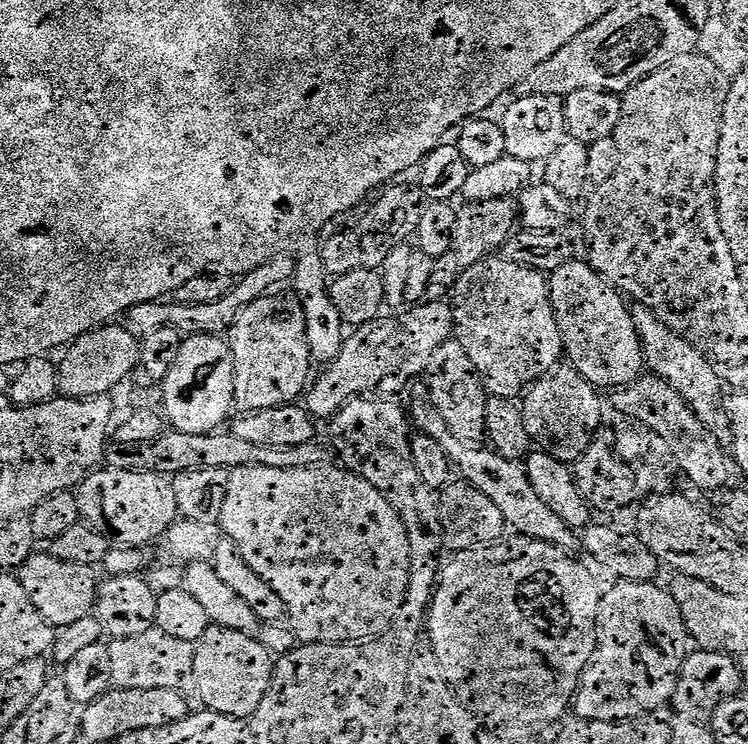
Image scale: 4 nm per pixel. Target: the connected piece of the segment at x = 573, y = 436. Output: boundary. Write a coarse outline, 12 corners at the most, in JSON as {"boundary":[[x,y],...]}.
{"boundary":[[557,367],[523,397],[539,451],[579,460],[602,428],[600,396]]}

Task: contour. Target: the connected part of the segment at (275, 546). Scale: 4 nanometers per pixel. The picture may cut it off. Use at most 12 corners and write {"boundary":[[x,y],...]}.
{"boundary":[[229,471],[219,531],[300,644],[402,610],[410,542],[360,476]]}

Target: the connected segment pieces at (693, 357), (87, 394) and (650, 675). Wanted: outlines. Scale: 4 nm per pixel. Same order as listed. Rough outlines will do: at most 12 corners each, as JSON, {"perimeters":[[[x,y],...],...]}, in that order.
{"perimeters":[[[633,307],[647,371],[722,442],[732,427],[717,365]],[[113,322],[59,357],[59,395],[108,396],[133,375],[141,341]],[[616,580],[574,712],[618,724],[671,701],[690,637],[656,582]]]}

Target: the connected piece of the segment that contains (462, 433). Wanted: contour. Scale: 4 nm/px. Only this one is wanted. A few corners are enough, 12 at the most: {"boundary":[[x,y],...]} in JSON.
{"boundary":[[451,338],[430,357],[427,399],[450,434],[486,437],[484,389]]}

